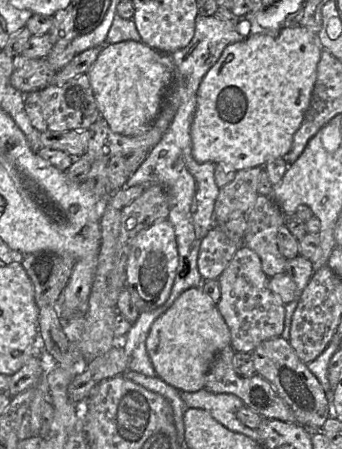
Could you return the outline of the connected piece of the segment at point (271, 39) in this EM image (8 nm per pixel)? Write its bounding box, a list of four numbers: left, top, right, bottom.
[191,25,322,171]

